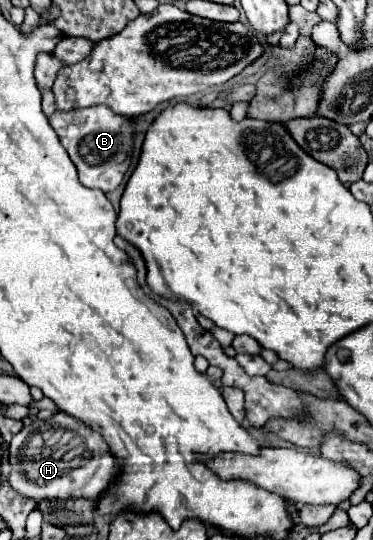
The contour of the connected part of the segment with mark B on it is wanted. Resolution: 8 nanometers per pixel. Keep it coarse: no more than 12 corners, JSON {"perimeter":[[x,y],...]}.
{"perimeter":[[108,106],[54,112],[50,124],[86,188],[118,188],[132,122]]}

